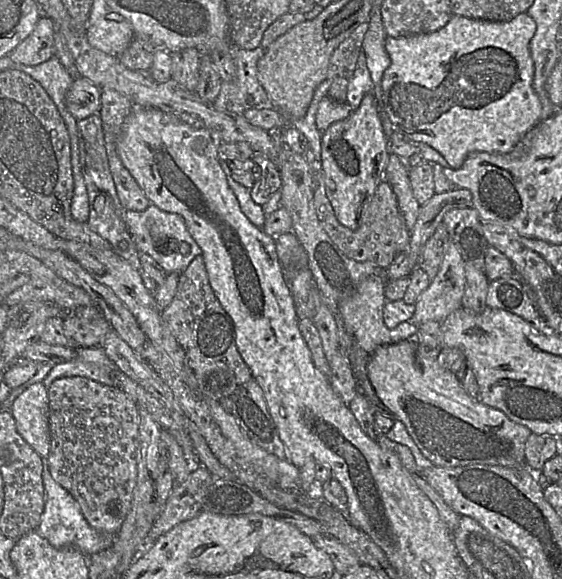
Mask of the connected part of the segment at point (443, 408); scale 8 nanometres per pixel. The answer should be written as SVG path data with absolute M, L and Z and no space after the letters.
M374 275L363 280L348 298L344 299L340 305L340 313L345 322L346 328L351 337L351 348L348 353L348 358L352 366L355 377L357 378L363 393L367 396L370 402L374 405L377 412L381 412L394 420L403 422L406 429L422 454L430 460L434 465L443 467L458 467L468 465L498 465L504 467L521 467L524 466L524 452L526 443L531 431L518 423L510 420L502 411L487 406L474 399L463 387L457 375L452 371L438 365L438 357L441 349L437 347L422 346L417 339L418 326L412 321L404 321L398 324L395 328L388 328L383 321L383 309L386 303L384 294L387 278L382 275Z

